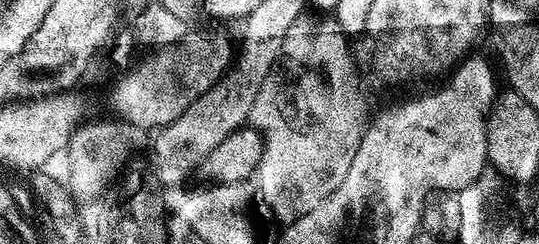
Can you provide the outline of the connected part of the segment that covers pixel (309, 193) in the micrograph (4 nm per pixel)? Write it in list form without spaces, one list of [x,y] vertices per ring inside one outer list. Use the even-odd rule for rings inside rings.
[[[328,22],[314,29],[309,36],[293,35],[286,44],[286,56],[292,59],[292,64],[296,68],[292,68],[288,72],[288,80],[280,80],[277,84],[265,82],[261,85],[259,92],[254,97],[248,114],[248,120],[251,121],[253,127],[258,129],[264,138],[264,153],[260,159],[260,165],[257,166],[254,173],[254,188],[264,199],[264,204],[281,220],[281,225],[287,226],[294,223],[298,218],[302,218],[302,214],[310,214],[310,210],[314,210],[314,206],[322,206],[322,202],[326,202],[326,198],[330,198],[330,194],[334,194],[334,190],[338,190],[338,186],[342,186],[342,178],[346,178],[346,174],[350,171],[350,162],[354,162],[354,154],[360,145],[360,137],[362,135],[362,121],[364,116],[364,104],[360,100],[356,100],[356,95],[360,92],[360,80],[356,77],[356,64],[352,61],[352,56],[348,53],[349,41],[343,32],[339,31],[335,23]]]

